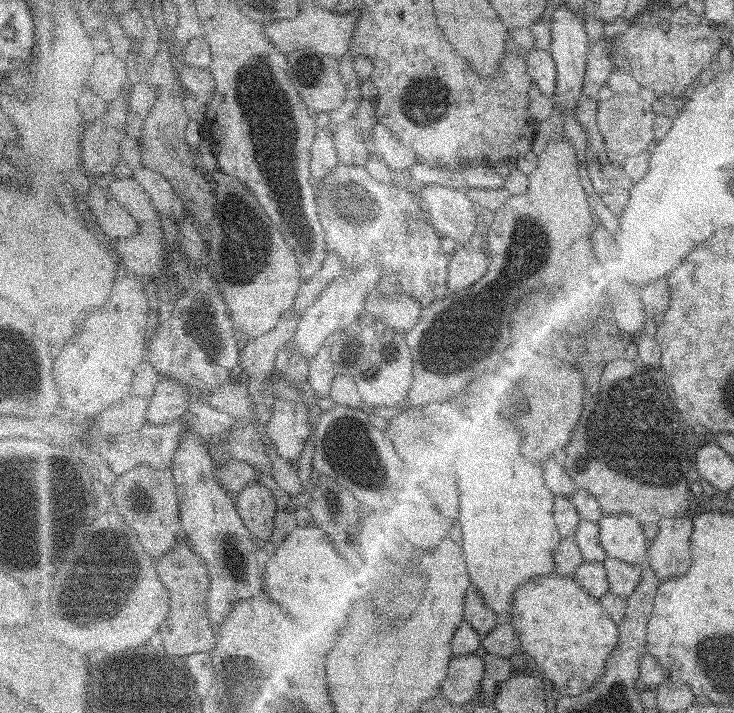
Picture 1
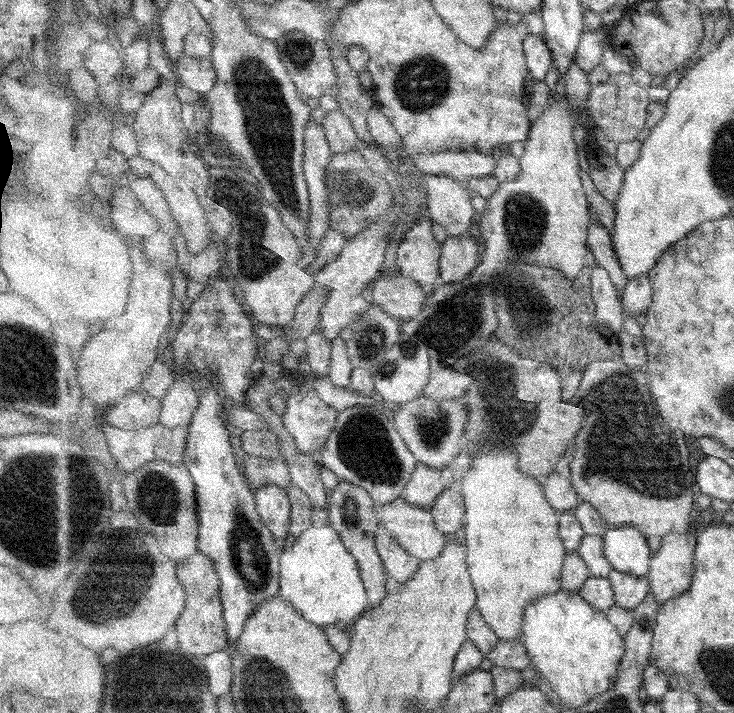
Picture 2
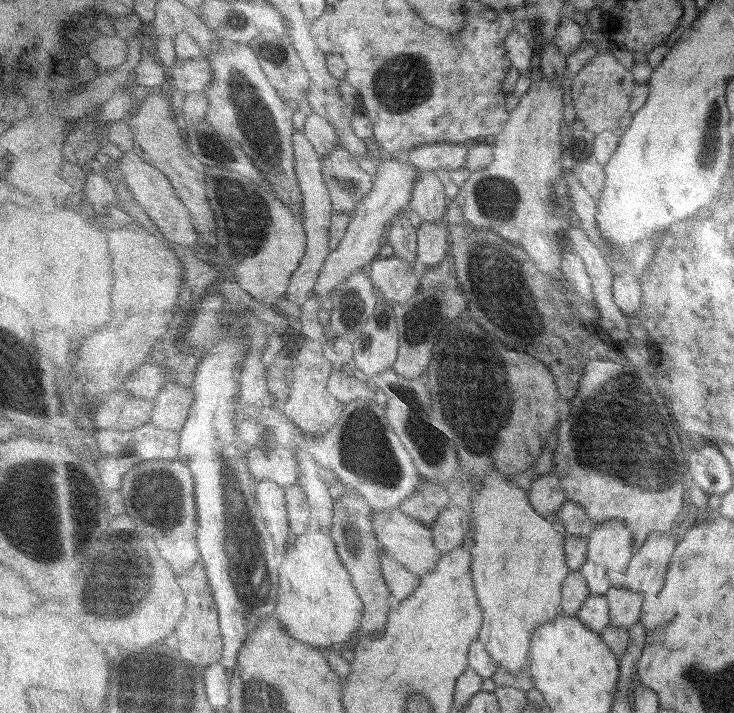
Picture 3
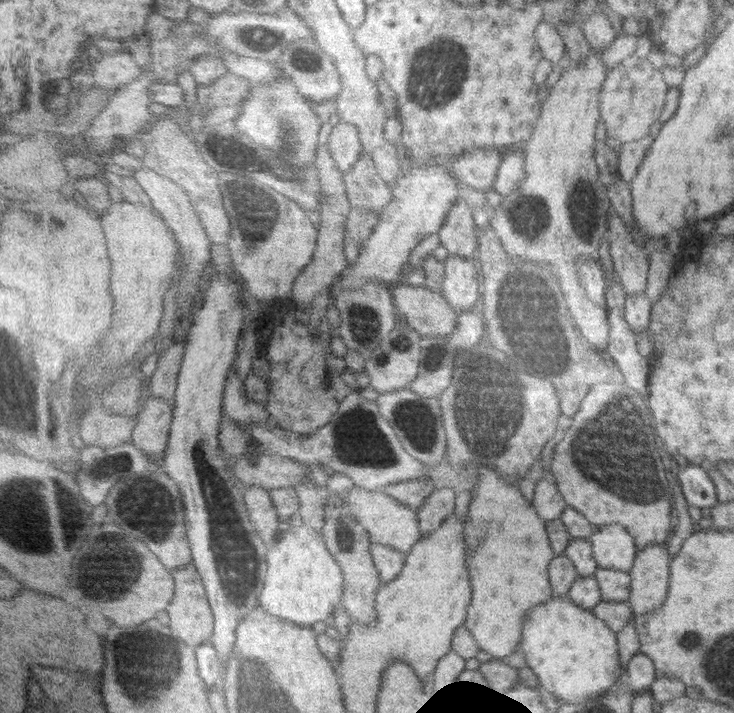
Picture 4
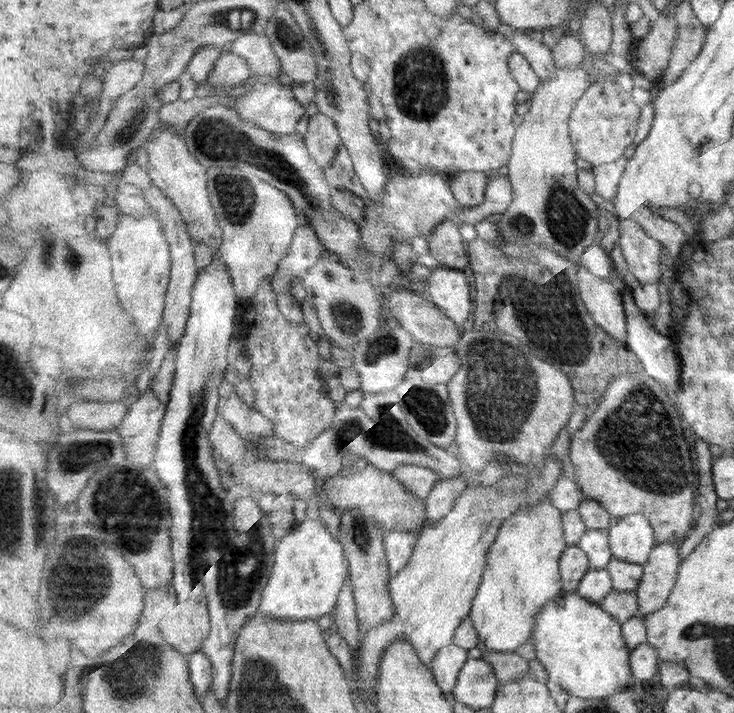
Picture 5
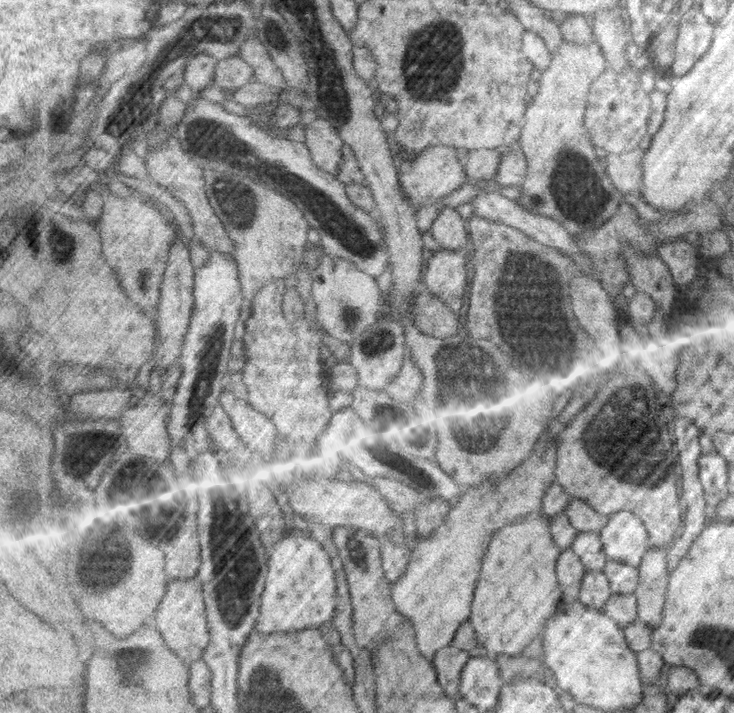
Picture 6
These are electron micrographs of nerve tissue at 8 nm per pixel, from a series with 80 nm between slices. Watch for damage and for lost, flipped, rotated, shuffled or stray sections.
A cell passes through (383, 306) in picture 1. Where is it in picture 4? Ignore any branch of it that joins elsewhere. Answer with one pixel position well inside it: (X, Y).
(432, 315)

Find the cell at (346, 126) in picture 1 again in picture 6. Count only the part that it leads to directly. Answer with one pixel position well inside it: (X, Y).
(326, 147)

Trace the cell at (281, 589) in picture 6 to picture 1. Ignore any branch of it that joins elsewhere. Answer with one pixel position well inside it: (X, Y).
(306, 577)

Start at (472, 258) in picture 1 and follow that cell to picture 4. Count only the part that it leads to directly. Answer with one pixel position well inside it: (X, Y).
(462, 290)

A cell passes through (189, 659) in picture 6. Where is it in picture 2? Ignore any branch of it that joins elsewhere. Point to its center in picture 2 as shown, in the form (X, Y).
(202, 630)

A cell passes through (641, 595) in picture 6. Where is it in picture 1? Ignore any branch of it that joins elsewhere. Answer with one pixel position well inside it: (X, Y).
(671, 556)

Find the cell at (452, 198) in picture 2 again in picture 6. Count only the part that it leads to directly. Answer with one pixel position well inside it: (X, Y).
(450, 231)

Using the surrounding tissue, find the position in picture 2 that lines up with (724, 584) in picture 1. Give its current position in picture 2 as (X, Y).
(728, 596)

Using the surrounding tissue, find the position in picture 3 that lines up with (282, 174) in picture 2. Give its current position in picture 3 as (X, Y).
(280, 174)

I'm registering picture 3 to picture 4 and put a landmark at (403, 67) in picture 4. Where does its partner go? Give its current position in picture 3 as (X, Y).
(368, 68)

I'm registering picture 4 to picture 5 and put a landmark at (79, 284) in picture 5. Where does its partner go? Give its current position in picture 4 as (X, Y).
(69, 255)

